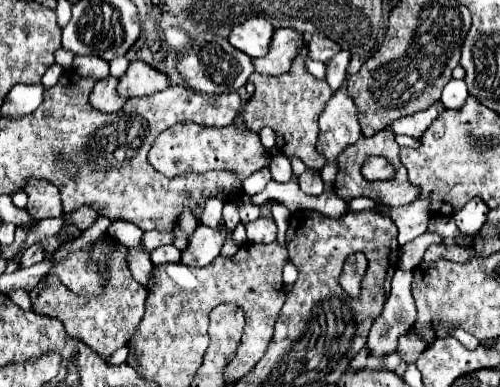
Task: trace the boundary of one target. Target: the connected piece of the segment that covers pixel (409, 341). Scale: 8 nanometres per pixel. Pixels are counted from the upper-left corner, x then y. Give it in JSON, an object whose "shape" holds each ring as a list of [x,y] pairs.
{"shape":[[[403,335],[397,343],[397,353],[401,355],[403,363],[413,363],[417,359],[417,355],[425,349],[427,349],[427,345],[421,343],[415,335]]]}

